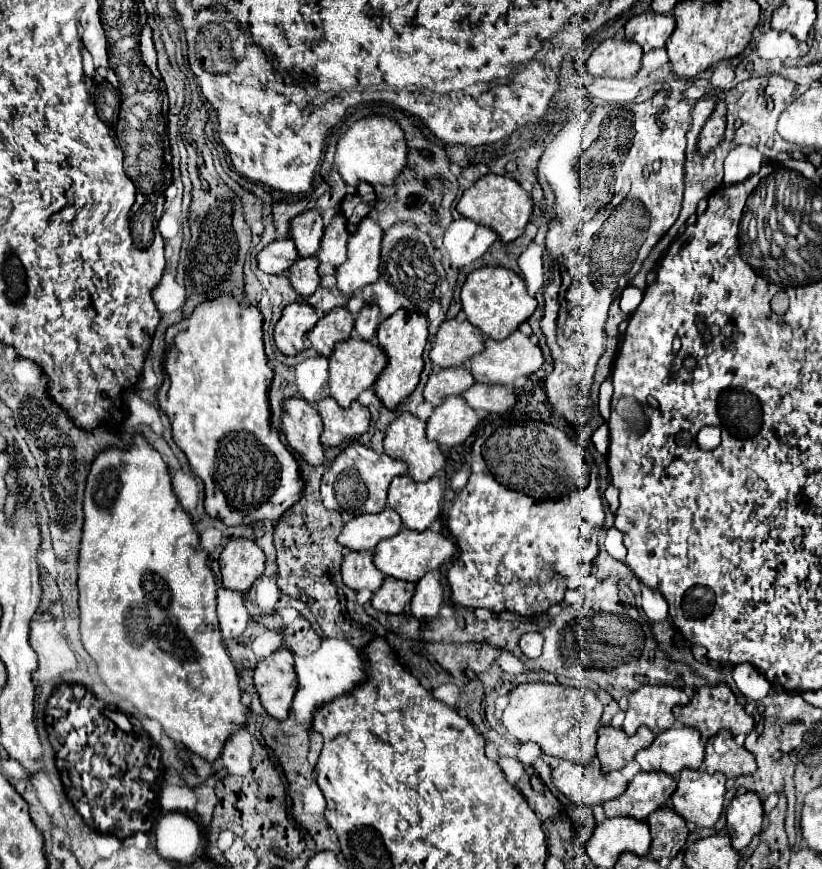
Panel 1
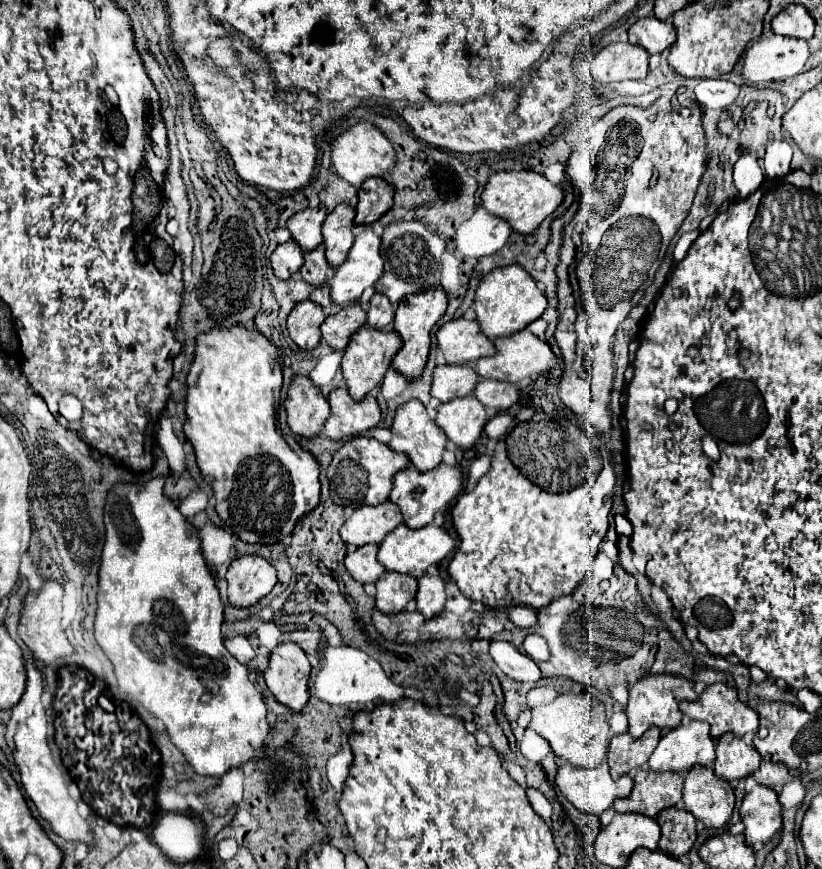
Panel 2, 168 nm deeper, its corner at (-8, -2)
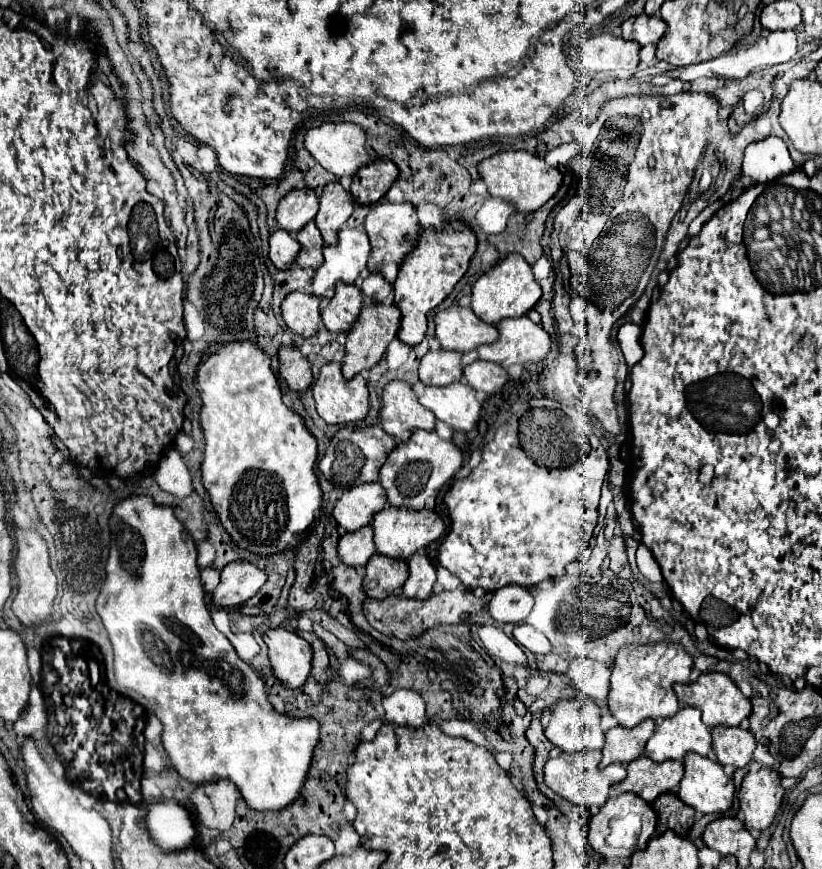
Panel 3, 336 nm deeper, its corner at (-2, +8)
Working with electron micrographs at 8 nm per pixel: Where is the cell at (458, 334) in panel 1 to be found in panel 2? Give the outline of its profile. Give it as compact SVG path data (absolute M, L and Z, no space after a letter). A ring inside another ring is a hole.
M464 317L452 319L444 323L436 333L438 345L444 351L446 363L460 365L478 361L480 357L488 357L496 353L494 341L488 339L476 321L468 321Z

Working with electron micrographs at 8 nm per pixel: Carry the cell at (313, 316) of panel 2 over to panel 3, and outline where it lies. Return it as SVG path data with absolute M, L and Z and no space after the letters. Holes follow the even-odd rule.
M292 291L282 303L282 317L288 329L302 337L312 337L320 325L320 297Z

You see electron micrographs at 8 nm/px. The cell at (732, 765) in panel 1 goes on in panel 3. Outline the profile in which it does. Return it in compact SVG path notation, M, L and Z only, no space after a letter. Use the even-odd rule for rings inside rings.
M714 727L712 729L712 751L720 765L746 767L752 761L756 739L750 731L740 727Z

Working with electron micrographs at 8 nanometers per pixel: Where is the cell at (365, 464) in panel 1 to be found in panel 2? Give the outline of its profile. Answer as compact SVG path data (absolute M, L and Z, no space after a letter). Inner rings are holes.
M352 437L334 453L334 459L328 467L330 497L334 503L344 507L362 507L364 503L380 505L390 495L394 473L408 465L410 459L404 453L396 453L372 437Z

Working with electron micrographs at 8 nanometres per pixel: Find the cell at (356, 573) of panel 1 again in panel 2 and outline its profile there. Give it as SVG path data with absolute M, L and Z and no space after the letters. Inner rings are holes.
M362 545L344 557L344 567L360 583L374 583L386 571L378 559L378 545Z

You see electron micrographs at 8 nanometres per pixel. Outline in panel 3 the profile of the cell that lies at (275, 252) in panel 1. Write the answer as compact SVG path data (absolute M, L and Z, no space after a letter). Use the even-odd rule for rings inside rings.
M276 229L270 235L270 259L276 269L292 267L298 253L300 253L300 243L292 233L284 229Z

